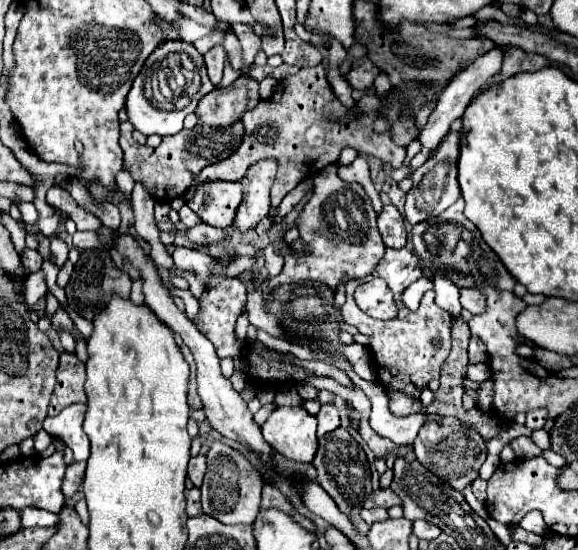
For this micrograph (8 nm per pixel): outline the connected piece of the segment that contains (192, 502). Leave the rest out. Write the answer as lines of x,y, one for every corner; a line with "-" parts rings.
186,489
186,513
188,517
200,517
202,505
200,505
200,489

